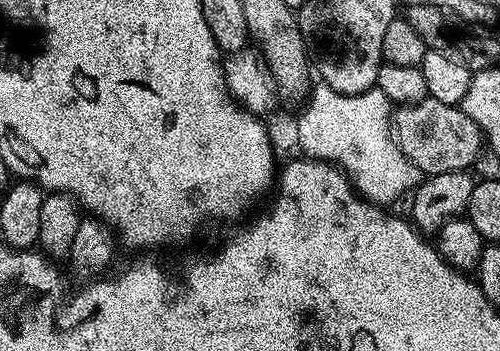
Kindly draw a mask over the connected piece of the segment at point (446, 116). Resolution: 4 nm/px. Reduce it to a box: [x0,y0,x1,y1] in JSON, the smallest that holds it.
[391,97,483,175]

